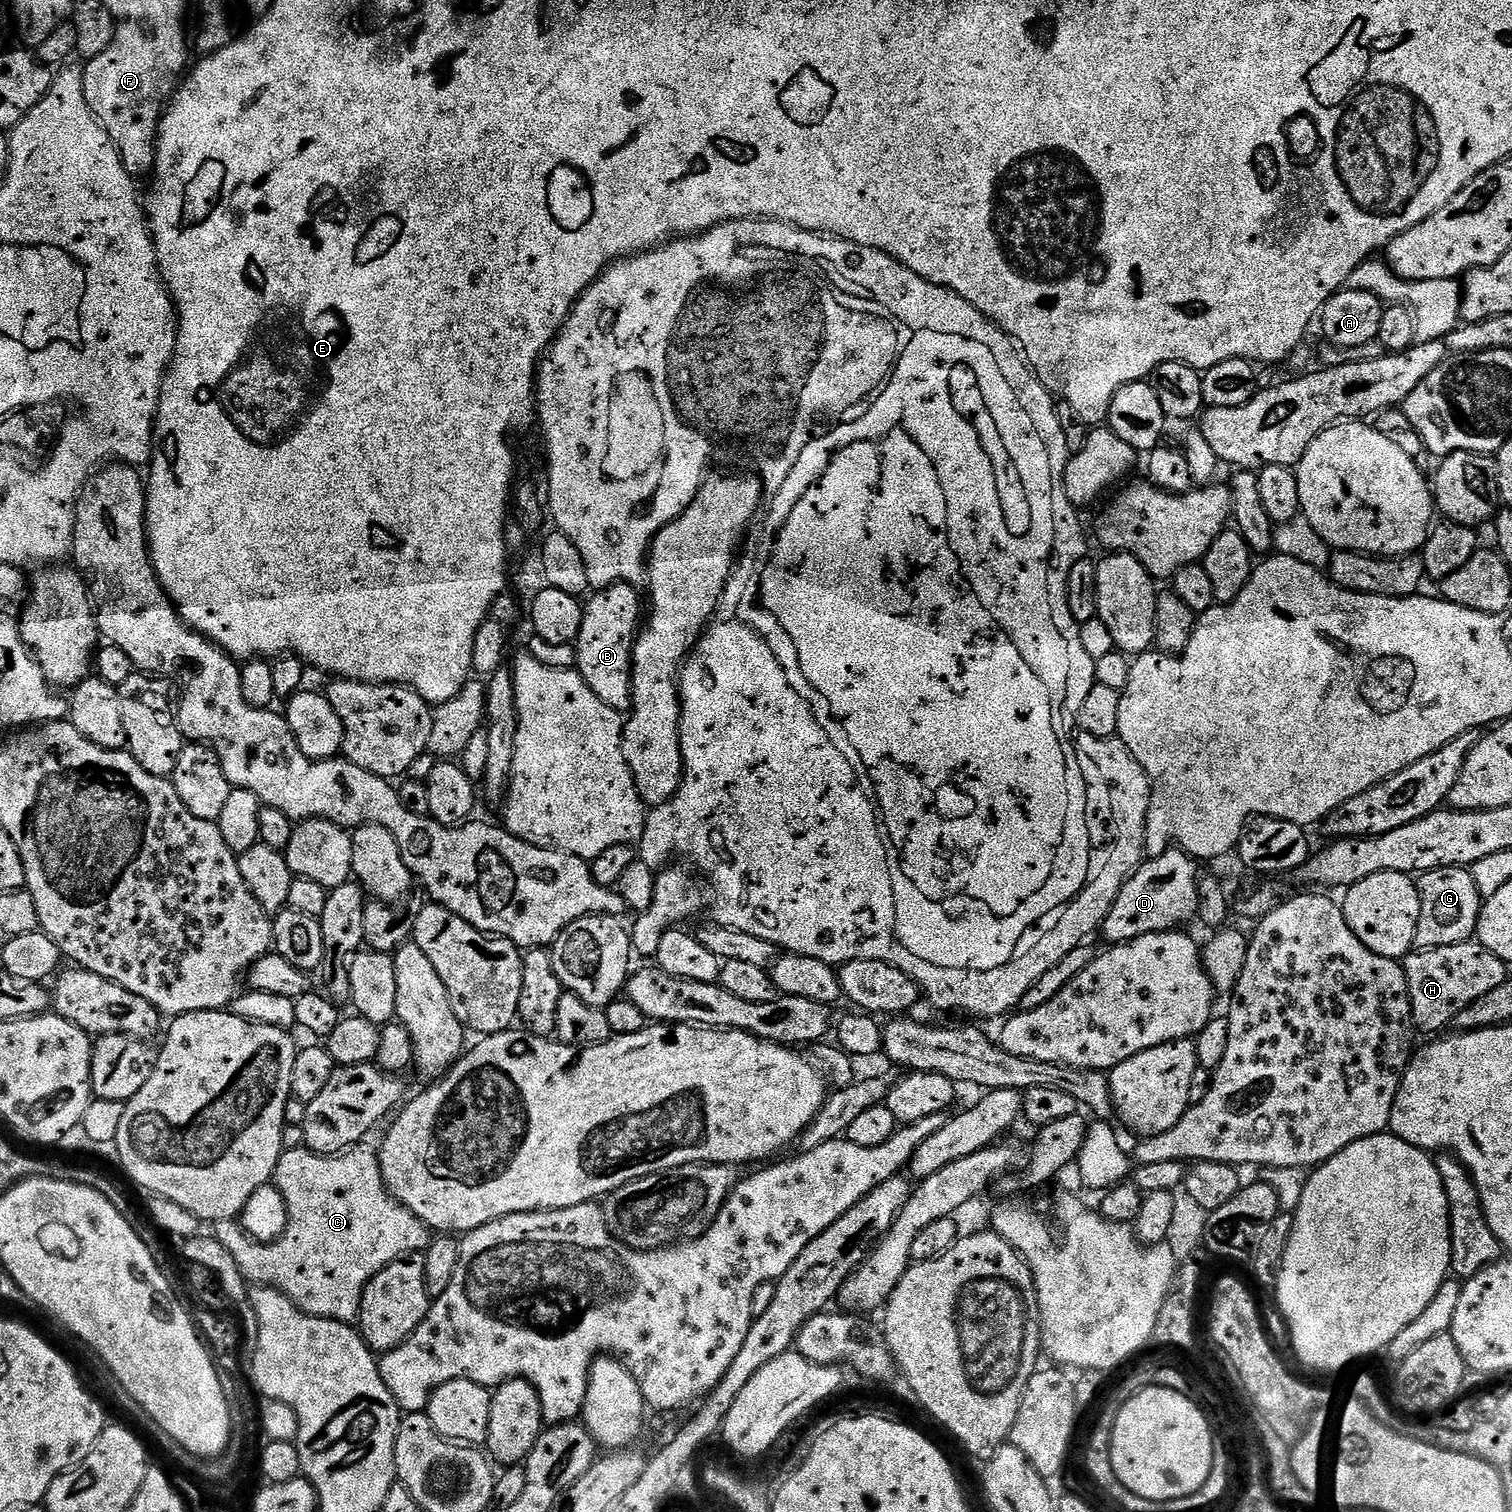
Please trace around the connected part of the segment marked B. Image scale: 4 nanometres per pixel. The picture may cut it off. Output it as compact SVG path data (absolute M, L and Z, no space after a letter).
M623 582L593 591L584 604L582 630L575 643L576 671L606 706L621 714L632 711L632 647L642 624L642 596L636 591L633 585Z

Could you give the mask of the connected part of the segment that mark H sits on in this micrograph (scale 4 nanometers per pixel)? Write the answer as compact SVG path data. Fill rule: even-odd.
M1479 942L1413 950L1402 963L1410 994L1412 1023L1417 1033L1443 1033L1443 1028L1447 1029L1452 1019L1466 1010L1466 1006L1478 1002L1482 994L1490 994L1490 990L1495 990L1510 975L1509 965L1503 964Z

